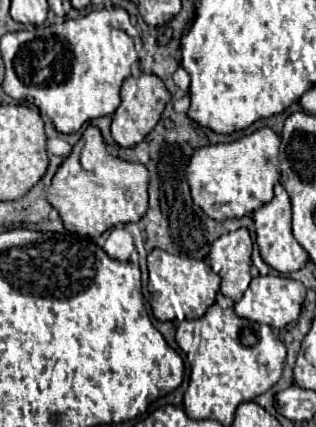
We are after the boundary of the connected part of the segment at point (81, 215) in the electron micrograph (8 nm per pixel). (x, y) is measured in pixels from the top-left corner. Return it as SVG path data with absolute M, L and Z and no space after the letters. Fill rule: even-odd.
M86 127L72 153L58 167L48 189L50 205L60 213L64 227L78 235L100 237L116 223L140 221L148 209L148 169L142 163L122 161L106 153L98 127Z

